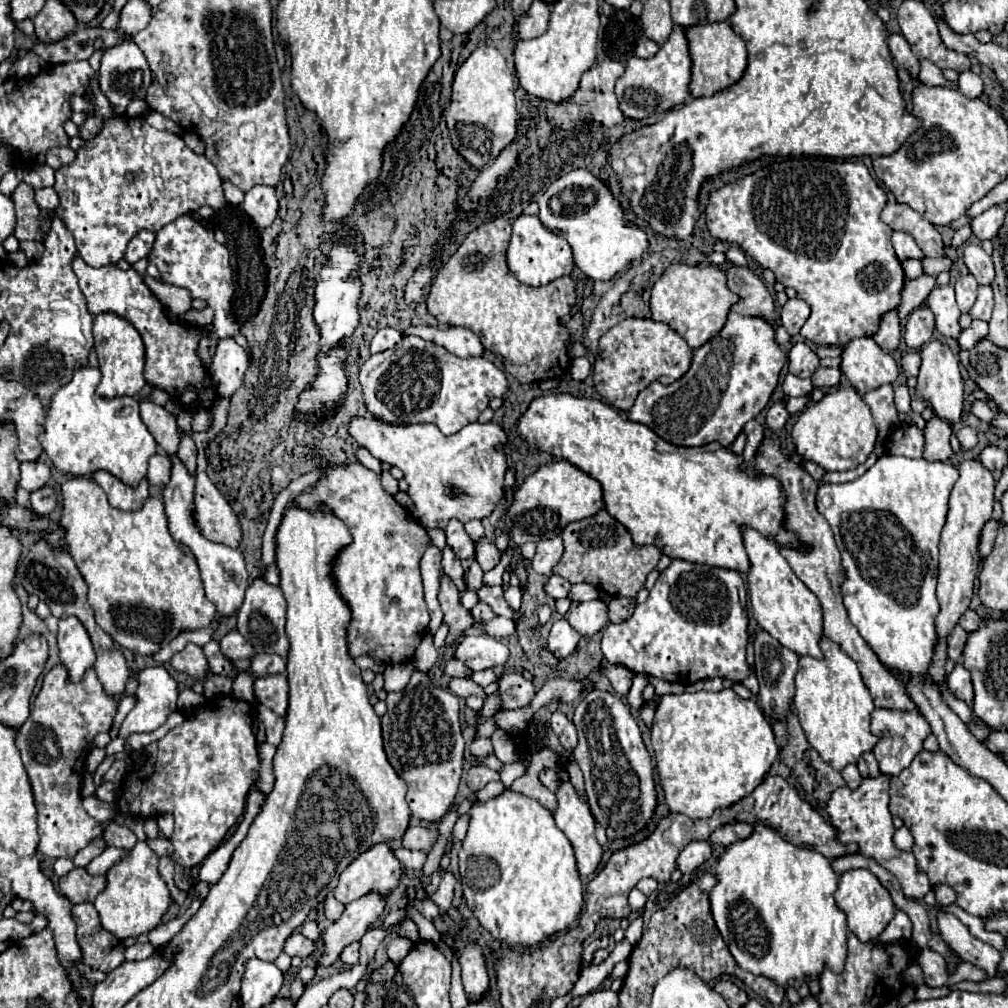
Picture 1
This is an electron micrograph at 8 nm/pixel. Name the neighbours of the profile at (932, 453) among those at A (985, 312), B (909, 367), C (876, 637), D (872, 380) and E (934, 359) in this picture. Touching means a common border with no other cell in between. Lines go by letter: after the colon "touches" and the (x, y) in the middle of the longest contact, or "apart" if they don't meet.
A: apart
B: apart
C: touches (934, 461)
D: apart
E: touches (942, 419)

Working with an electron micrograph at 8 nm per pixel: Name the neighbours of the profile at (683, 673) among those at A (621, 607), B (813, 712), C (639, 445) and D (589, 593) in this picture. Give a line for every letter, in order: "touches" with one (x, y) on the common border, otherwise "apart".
A: touches (625, 618)
B: apart
C: touches (708, 565)
D: apart

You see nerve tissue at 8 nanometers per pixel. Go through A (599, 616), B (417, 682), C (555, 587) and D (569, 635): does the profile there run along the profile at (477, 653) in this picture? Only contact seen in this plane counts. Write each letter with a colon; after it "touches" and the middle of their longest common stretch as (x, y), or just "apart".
A: apart
B: apart
C: apart
D: apart

